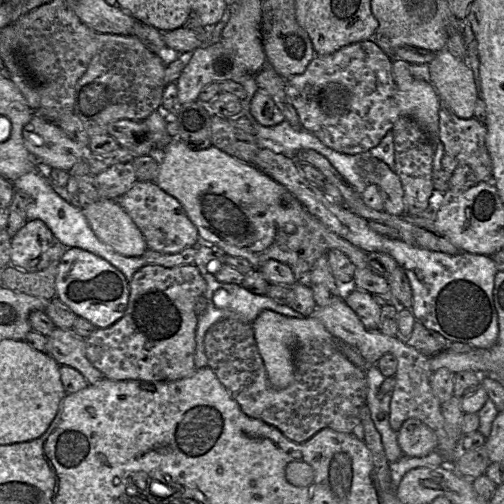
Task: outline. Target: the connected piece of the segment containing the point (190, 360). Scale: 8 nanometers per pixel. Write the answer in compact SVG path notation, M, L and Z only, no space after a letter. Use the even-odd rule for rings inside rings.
M194 264L165 268L145 265L129 282L129 299L125 314L107 328L96 328L85 338L86 357L104 378L115 381L139 380L145 382L176 381L195 373L196 299L206 290L206 281Z

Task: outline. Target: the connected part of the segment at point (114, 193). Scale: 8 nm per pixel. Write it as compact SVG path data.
M131 162L112 165L95 176L102 198L117 200L137 182Z

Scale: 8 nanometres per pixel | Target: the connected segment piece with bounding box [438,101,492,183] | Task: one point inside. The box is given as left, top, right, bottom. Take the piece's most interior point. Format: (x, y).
(464, 139)

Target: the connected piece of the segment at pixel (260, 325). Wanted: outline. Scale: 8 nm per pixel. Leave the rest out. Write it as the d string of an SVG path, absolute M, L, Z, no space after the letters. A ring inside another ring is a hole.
M263 310L252 323L254 337L258 351L263 359L267 373L267 378L275 389L285 389L294 381L293 349L296 345L311 340L335 343L345 357L360 369L365 369L372 365L367 365L359 350L348 344L337 341L324 325L313 316L304 318L291 318L271 310Z

